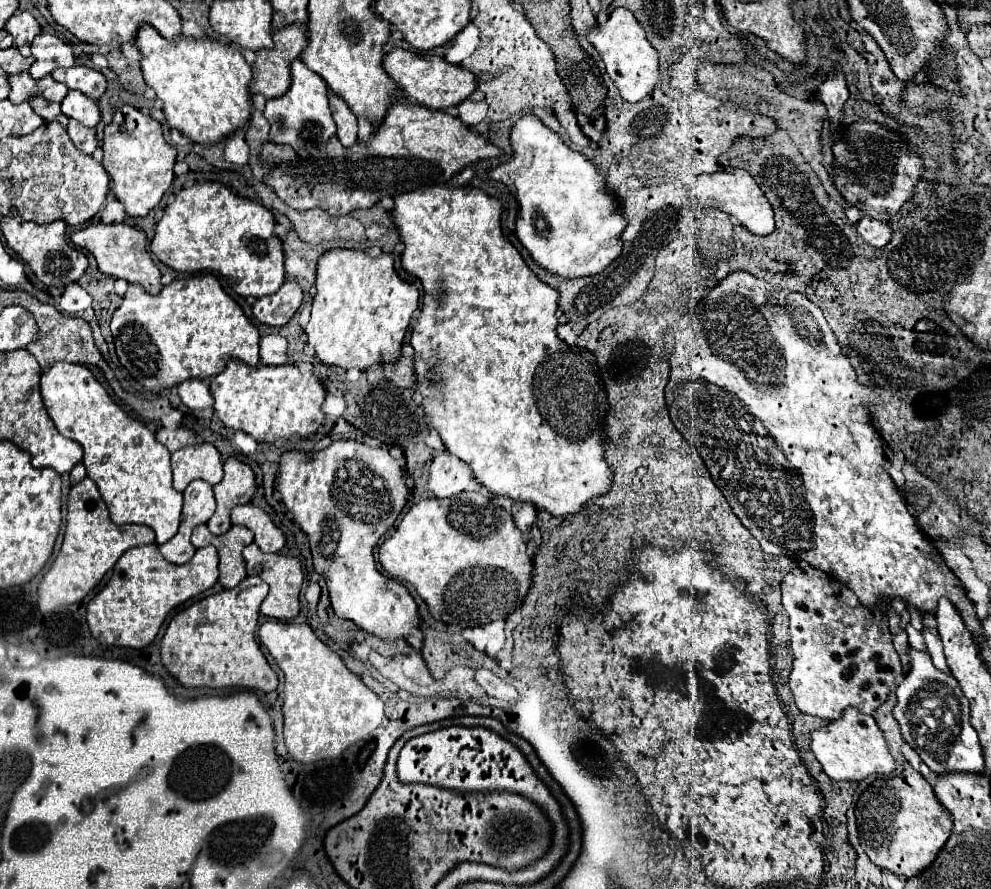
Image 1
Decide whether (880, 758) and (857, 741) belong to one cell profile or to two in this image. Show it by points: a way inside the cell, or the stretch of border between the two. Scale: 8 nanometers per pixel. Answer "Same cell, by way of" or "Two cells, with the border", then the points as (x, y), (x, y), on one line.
Same cell, by way of (870, 748)

